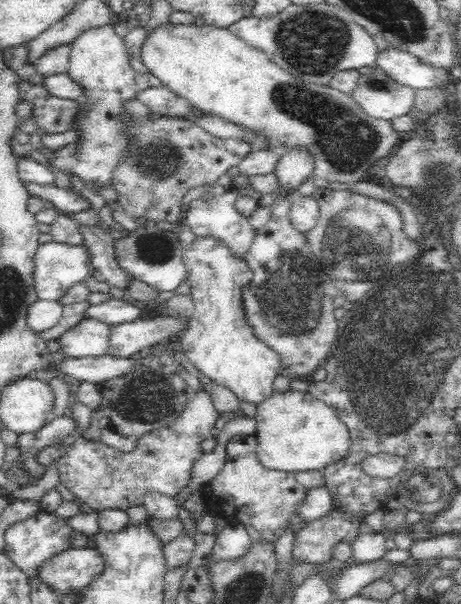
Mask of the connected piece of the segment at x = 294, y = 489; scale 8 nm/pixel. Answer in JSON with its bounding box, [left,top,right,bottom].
[203,434,306,540]

